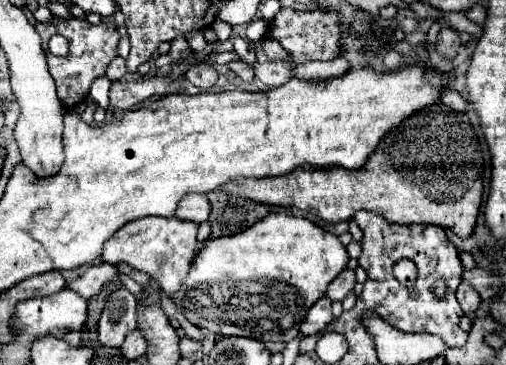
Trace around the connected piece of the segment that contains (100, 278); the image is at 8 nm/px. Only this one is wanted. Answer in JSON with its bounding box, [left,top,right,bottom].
[66,263,118,299]

